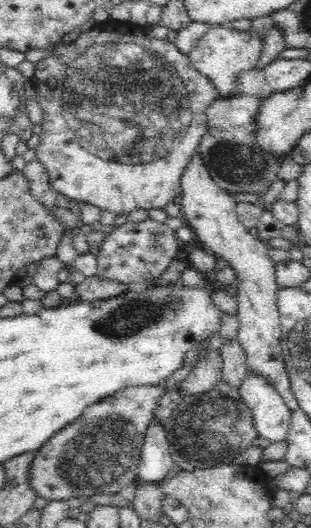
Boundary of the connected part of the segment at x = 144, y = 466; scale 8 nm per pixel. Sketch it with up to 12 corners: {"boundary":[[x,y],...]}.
{"boundary":[[153,420],[137,469],[144,483],[175,465],[164,425]]}

